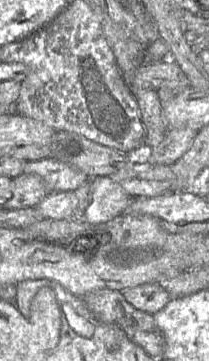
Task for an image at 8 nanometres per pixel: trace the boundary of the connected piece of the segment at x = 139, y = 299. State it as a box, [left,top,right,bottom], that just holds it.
[122,283,172,316]

